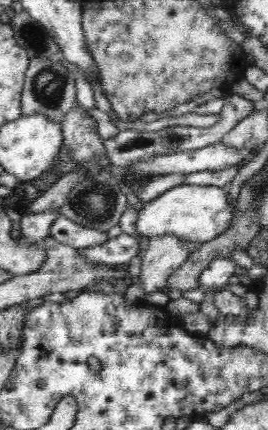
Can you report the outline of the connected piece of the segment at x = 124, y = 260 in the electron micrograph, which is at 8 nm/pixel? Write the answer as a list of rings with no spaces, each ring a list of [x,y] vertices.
[[[121,233],[116,238],[109,239],[101,246],[79,249],[79,255],[89,263],[97,265],[127,265],[132,258],[139,255],[139,237]]]

